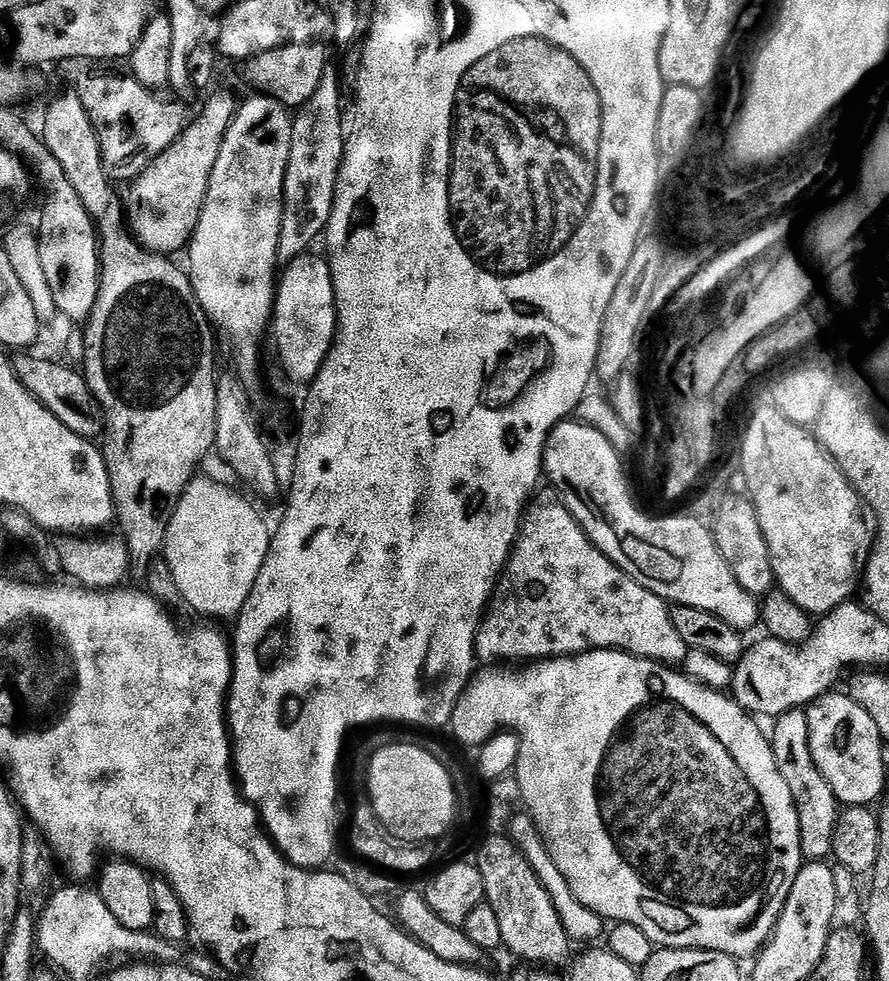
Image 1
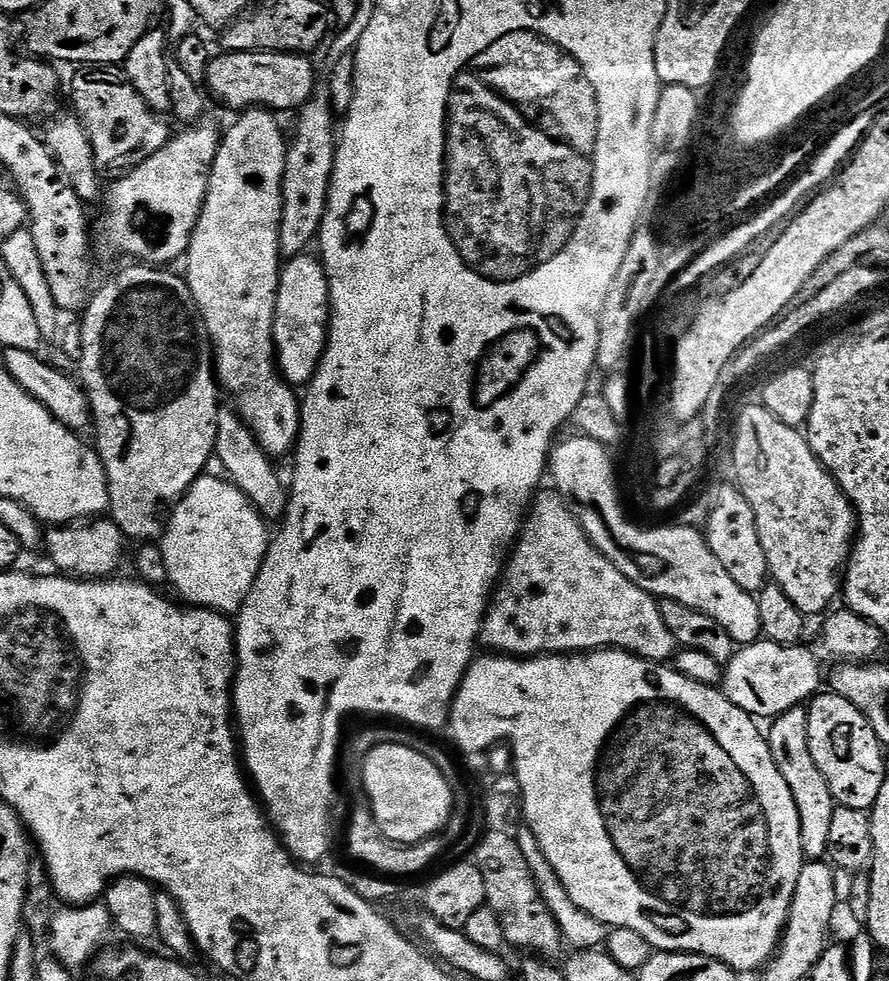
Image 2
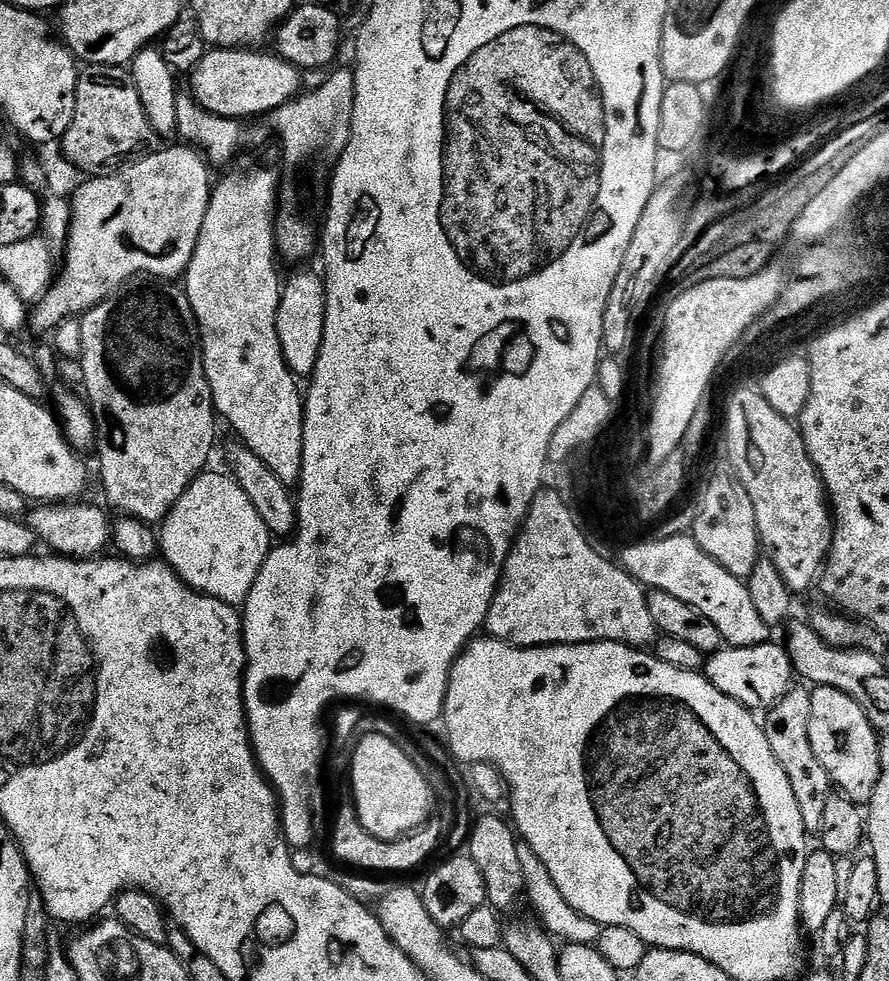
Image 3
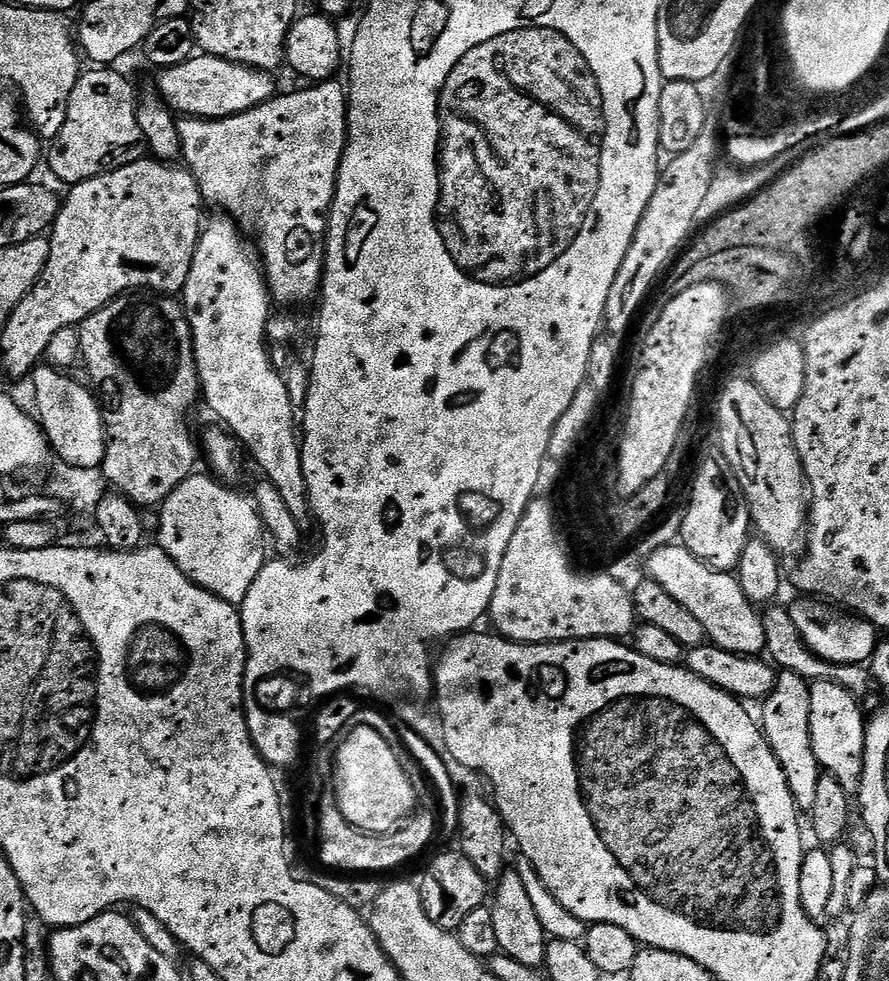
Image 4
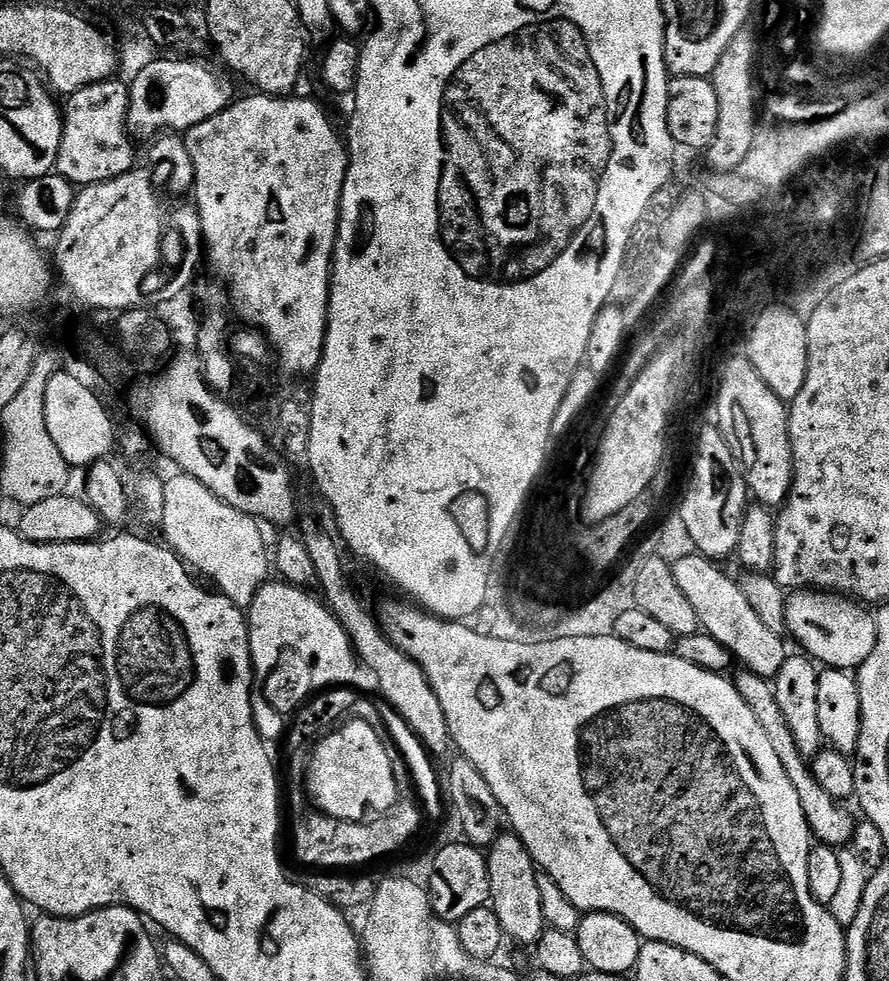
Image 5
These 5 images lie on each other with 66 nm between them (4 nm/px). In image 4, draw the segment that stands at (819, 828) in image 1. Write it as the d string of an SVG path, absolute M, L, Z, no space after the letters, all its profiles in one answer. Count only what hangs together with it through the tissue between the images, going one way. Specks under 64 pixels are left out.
M781 671L776 677L772 693L763 701L764 720L762 731L764 739L776 755L777 762L786 774L786 782L790 786L790 794L794 798L797 809L810 810L815 806L818 782L822 775L822 767L815 757L811 742L810 728L811 690L809 681L794 672Z

